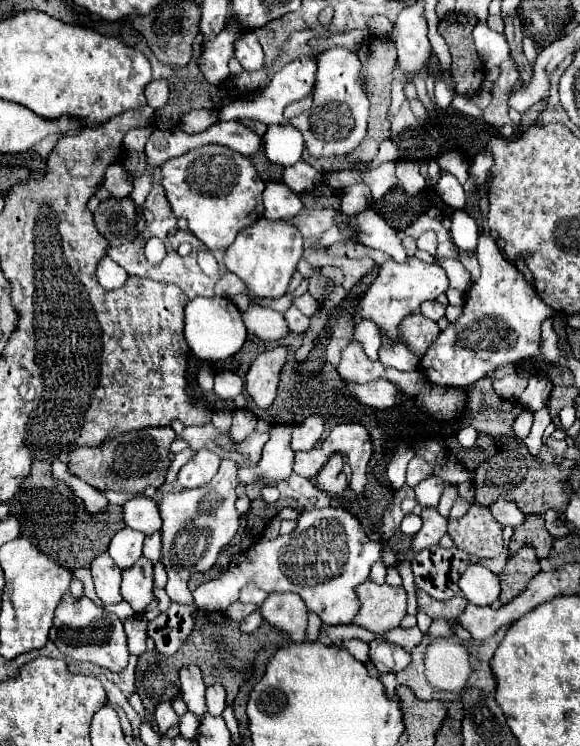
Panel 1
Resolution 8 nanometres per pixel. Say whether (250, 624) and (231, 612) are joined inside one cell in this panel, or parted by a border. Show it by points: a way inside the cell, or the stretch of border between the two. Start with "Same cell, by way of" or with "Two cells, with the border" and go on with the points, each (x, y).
Two cells, with the border (240, 623), (240, 621), (243, 621), (247, 616), (249, 616), (249, 614), (251, 614), (251, 612), (254, 612), (255, 610), (259, 609)

